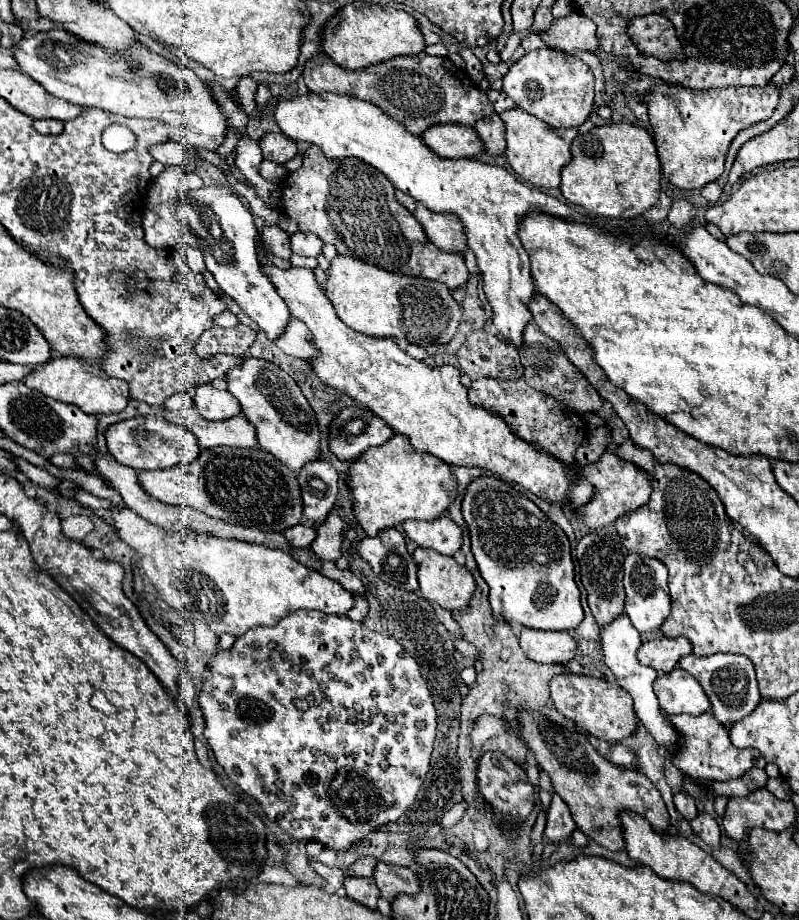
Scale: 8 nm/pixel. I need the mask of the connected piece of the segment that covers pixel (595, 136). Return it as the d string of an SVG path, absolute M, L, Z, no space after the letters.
M612 122L578 134L572 142L572 162L562 170L560 192L570 204L578 204L604 218L636 218L658 204L660 160L654 138L640 126Z

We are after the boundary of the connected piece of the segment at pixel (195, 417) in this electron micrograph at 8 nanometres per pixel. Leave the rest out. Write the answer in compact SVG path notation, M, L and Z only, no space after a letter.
M188 408L178 412L164 410L162 418L190 430L198 438L202 448L214 448L214 446L256 448L258 446L256 430L248 422L248 418L244 418L244 414L238 414L236 418L212 422L212 420L204 420L196 408Z

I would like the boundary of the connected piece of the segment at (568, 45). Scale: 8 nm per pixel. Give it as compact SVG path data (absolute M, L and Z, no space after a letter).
M576 12L568 14L566 18L554 20L548 30L540 32L540 36L550 48L562 50L566 54L598 52L600 48L594 22L588 18L582 18Z

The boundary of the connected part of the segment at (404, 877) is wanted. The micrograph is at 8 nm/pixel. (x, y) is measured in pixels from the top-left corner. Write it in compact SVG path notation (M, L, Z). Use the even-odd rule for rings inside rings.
M378 862L374 866L374 880L382 892L382 898L386 898L386 900L392 900L400 892L404 892L404 894L416 892L416 876L404 866Z

